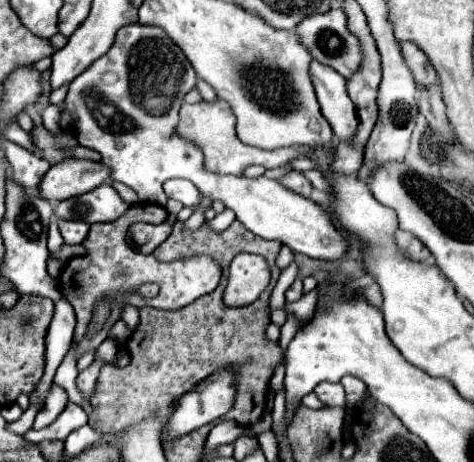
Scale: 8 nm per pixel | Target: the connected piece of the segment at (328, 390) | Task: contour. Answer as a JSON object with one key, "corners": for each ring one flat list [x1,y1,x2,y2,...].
{"corners":[[320,383,314,393,324,405,344,407,344,387,340,383]]}

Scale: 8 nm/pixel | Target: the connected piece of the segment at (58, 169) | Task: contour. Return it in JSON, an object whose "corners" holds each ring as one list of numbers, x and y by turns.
{"corners":[[64,159,48,169,36,187,36,195,50,203,60,203,70,197,92,191,108,179,108,169,102,163]]}

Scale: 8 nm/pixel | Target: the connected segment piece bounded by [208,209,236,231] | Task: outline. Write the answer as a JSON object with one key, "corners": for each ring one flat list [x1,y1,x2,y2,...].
{"corners":[[224,209,224,211,222,211,222,213,218,213,212,221,208,221,208,225,210,225,210,227,214,227,216,231,222,231,222,229,226,229,234,219,236,219,234,211,232,211,232,209]]}

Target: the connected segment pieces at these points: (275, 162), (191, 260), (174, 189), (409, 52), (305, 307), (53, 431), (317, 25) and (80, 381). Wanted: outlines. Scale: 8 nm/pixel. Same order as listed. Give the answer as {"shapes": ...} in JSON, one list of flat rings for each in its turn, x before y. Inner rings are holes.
{"shapes":[[[216,99,212,103,200,101,200,103,194,103,194,105,184,103,182,109,180,109,180,121,178,121,176,131,180,133,180,137,192,141,204,153,204,169,220,173,220,175,242,175,244,169,250,167,250,165,262,165,264,169,276,169,276,167,288,165,290,161,298,159,298,157,312,155,312,149,280,147,280,149,264,151,264,149,244,145,236,137,234,123,236,123,236,117,234,117,230,105,222,99]],[[142,203,142,205,132,205,120,219,116,219,114,223,106,223,106,225,92,225,88,237,82,241,82,247,86,249,84,255,74,257,66,263,66,267,62,269,60,277,58,277,58,287,64,299,68,299,74,305,76,311,76,331,74,331,74,357,80,359,86,351,96,349,106,337,110,327,122,317,122,311,126,305,132,307,142,307,142,305,150,305,156,309,166,309,166,311,174,311,180,309,192,301,196,301,198,297,212,293,220,279,222,279,222,269,220,265,216,265,216,261,212,261,212,257,208,255,192,255,180,261,170,261,170,263,162,263,158,261,154,255,144,255,140,251,130,249,126,237,128,237,128,229,134,223,152,223,152,225,160,225,168,219,168,213,164,207,160,205,152,205,152,203],[118,281,122,281,118,285],[142,283,156,283,160,287,158,297,154,299,142,299,138,295,126,295,126,291,142,285],[108,287,124,287,124,295,118,295,122,299,118,299,112,305,112,313,108,317,108,321,104,323,102,331,96,333,92,339,86,339,86,325,90,323,92,317,92,307,96,303,96,297,104,297,108,293]],[[168,179,166,183,164,183,164,193,166,193,166,197,170,197,170,199,176,199,176,201,180,201,184,207,196,207,198,203,200,203,200,199,202,199,202,195,200,195,200,191,196,189,196,185,192,185,192,181,188,181,188,179]],[[404,41,402,43,402,53,406,57,406,63,414,75,414,81,418,85,436,85,438,83,438,75,436,69,432,67,432,63,428,61,426,53,412,41]],[[314,289,314,291,306,293,300,301,288,303,288,305,286,305,286,311,292,311,298,321,300,321,300,319,306,319,306,317,310,317,310,315,314,313,314,307,316,307,316,303,318,303,318,297,320,297,320,293,318,293,318,289]],[[68,403,66,405,66,409,60,413,60,417,52,423,52,425,48,425,48,427,44,427,44,429,40,429,40,431,34,431,34,429,30,429,26,435,24,435,24,439,28,439,28,441,32,441,32,443,39,444,46,439,58,439,58,441,64,441,74,429,78,429,78,427,82,427,84,425,84,411,82,411,82,407,78,407,78,405,74,405,74,403]],[[332,9,330,13,324,13,324,15,310,15,296,27,296,33,300,35,306,49,314,55,314,59,336,69,344,79,352,77,352,73,360,69,362,59,364,59,362,49,360,49,360,39,354,33,348,33,346,23,348,23,346,13,340,9]],[[92,361,89,367,86,367,80,375,76,378,76,385,78,389,84,393,84,397,90,397,94,385,96,385,96,377,98,377,98,371,104,363,102,361]]]}

